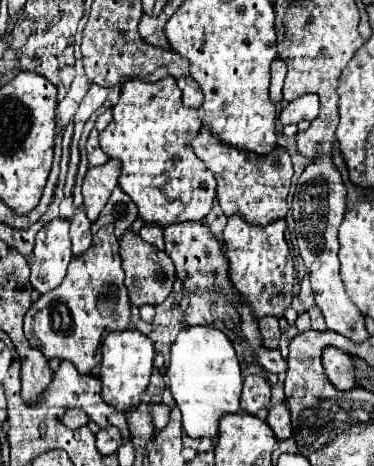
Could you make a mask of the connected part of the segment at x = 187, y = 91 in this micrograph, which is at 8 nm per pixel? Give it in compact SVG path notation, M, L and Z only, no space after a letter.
M186 77L186 85L182 87L182 101L186 107L194 107L194 109L202 105L202 91L198 83L194 83L190 77Z

